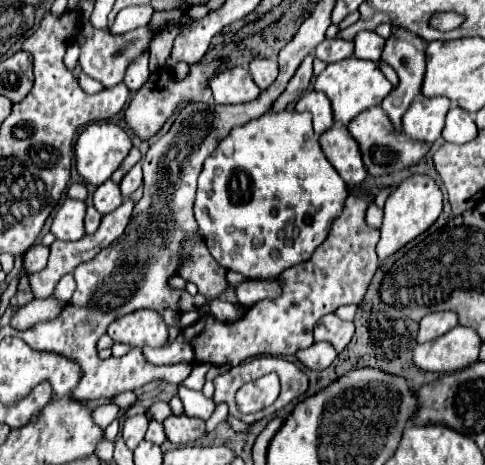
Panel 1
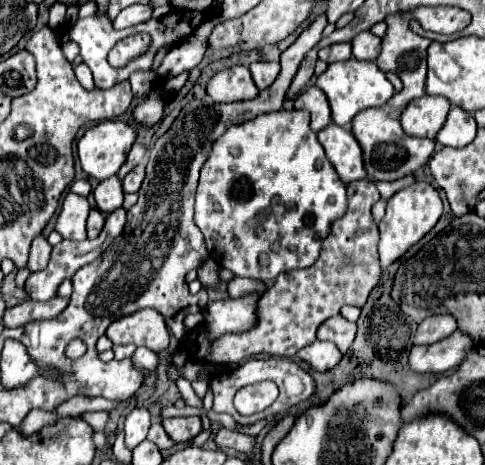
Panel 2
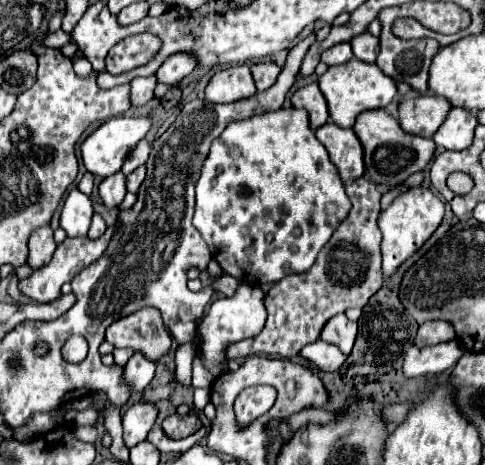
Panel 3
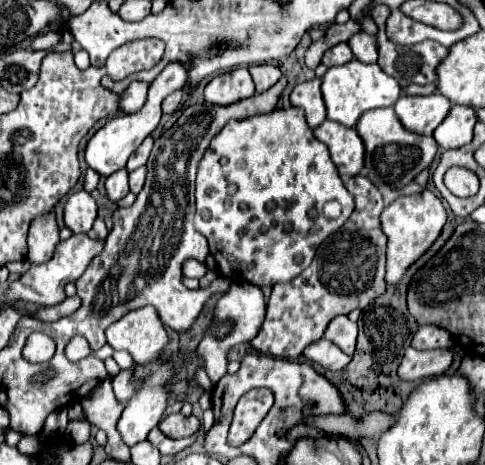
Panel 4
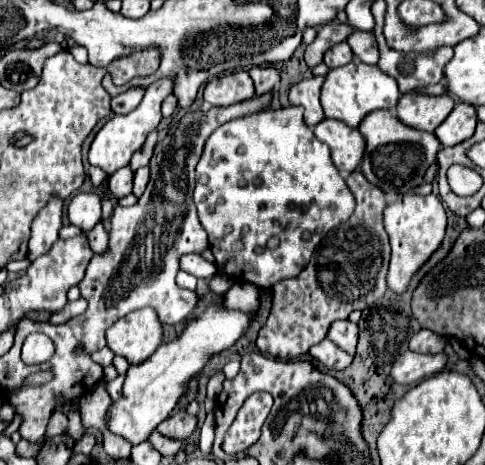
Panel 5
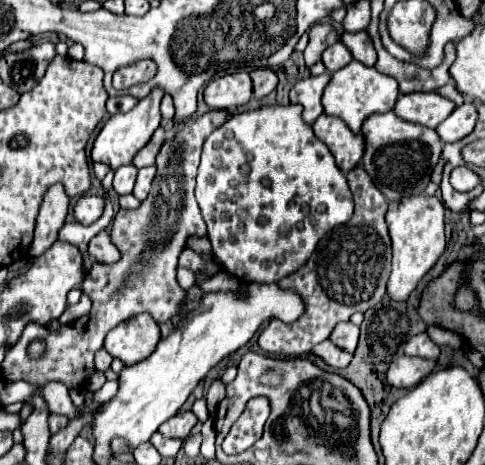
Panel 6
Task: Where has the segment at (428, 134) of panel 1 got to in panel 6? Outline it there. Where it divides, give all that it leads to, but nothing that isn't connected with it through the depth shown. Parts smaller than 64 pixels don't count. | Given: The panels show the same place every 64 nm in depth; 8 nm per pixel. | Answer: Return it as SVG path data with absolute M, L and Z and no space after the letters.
M412 92L412 94L400 94L394 112L402 120L436 128L454 112L454 108L456 104L440 96L438 92Z

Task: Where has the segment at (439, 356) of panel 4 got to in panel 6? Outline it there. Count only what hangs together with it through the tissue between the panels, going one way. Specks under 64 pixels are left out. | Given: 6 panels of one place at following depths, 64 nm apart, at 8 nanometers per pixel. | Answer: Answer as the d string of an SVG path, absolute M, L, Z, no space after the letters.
M400 356L390 362L386 370L386 382L394 388L414 388L434 370L434 366L436 366L434 360Z

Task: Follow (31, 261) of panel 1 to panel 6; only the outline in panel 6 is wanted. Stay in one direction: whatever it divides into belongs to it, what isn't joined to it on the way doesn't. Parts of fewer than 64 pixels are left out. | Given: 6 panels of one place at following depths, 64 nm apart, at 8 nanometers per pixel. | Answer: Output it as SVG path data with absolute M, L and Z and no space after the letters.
M52 184L48 192L44 194L40 214L36 220L36 230L34 230L34 240L30 244L30 256L36 258L44 254L58 236L58 230L64 226L66 214L68 214L70 198L64 190L62 184Z

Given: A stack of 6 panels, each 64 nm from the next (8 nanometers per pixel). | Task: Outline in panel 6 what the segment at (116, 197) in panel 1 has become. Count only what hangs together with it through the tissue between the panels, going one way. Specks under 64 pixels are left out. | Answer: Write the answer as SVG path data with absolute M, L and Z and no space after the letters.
M128 164L128 166L120 166L116 170L116 176L114 176L114 190L122 196L122 194L130 194L132 188L134 188L134 182L136 182L136 174L138 174L138 168L134 164Z

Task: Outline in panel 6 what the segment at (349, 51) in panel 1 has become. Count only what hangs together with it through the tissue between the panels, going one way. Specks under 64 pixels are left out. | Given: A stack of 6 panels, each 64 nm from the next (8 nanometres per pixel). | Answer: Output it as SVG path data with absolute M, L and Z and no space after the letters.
M340 42L332 44L332 46L326 48L324 54L322 54L322 62L324 62L324 66L326 66L326 70L328 70L330 74L336 72L336 70L340 70L340 68L344 68L350 60L352 60L352 54L350 54L348 48L346 48L344 44L340 44Z

